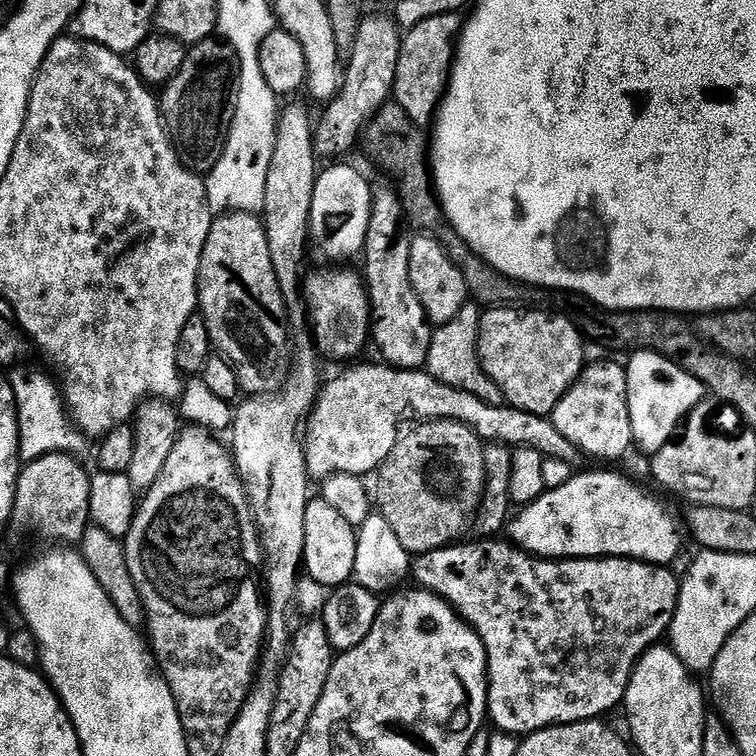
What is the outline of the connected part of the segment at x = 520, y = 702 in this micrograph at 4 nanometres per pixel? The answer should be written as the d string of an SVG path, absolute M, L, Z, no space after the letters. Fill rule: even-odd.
M511 542L496 544L491 548L491 543L460 544L439 548L433 552L417 555L412 564L412 576L416 578L421 589L436 593L448 601L464 620L467 620L484 642L488 651L488 720L496 723L501 733L505 736L523 738L541 732L544 728L552 728L555 724L577 724L583 720L599 720L607 717L607 712L619 709L624 702L624 695L632 672L641 656L649 648L659 645L669 635L669 628L679 604L681 577L672 573L668 566L646 564L643 560L629 560L622 556L605 556L603 558L585 558L582 560L546 560L534 556L530 552L517 548Z

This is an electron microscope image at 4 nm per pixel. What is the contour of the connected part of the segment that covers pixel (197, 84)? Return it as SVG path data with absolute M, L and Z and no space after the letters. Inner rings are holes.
M209 38L201 42L200 44L191 45L188 48L188 57L186 62L182 64L182 70L178 70L178 74L173 80L166 86L166 92L168 96L160 96L158 103L160 105L160 115L164 118L164 127L168 129L169 136L172 137L172 144L175 146L176 151L180 153L180 160L187 168L192 169L197 174L207 174L212 171L212 167L220 161L222 154L224 153L224 146L228 138L228 131L234 127L234 121L236 118L236 90L240 87L240 62L239 56L235 50L225 43L220 38Z

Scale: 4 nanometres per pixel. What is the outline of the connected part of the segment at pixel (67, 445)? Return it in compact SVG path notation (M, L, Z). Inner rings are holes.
M28 372L21 380L12 380L12 389L16 395L16 416L20 420L20 458L31 462L51 456L53 452L67 452L77 458L83 457L89 441L83 432L74 427L66 411L62 392L44 372ZM88 443L88 444L87 444Z

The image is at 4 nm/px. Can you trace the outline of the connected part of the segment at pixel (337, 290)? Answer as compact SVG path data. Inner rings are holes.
M324 266L321 272L307 273L302 284L303 299L308 299L308 312L316 327L315 347L336 360L355 361L360 351L370 344L373 331L372 301L365 277L342 266Z

